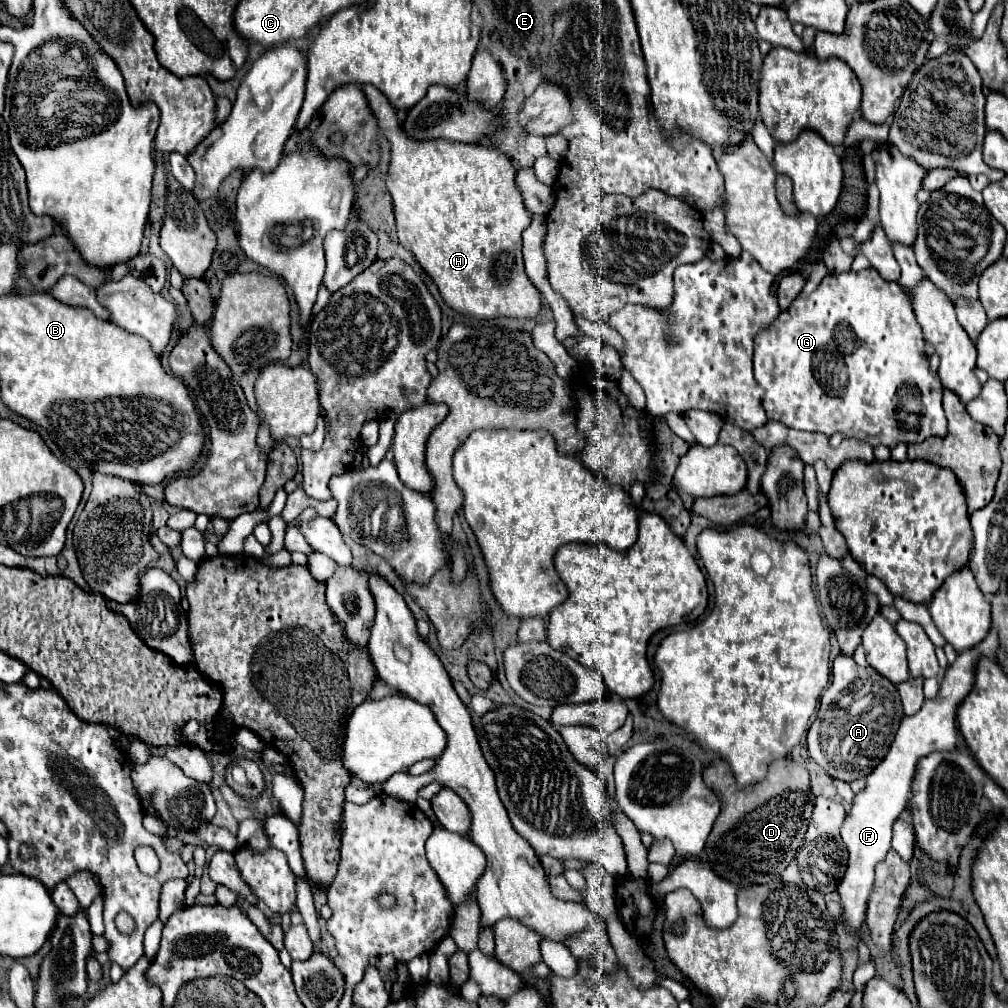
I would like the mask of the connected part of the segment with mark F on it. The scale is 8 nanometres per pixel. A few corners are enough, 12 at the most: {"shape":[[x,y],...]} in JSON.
{"shape":[[997,626],[945,670],[935,698],[905,716],[841,826],[845,928],[859,934],[875,862],[907,808],[915,762],[953,750],[955,712]]}

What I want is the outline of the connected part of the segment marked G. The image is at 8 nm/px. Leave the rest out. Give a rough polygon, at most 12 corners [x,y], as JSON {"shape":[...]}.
{"shape":[[827,274],[755,336],[767,418],[947,434],[911,298]]}

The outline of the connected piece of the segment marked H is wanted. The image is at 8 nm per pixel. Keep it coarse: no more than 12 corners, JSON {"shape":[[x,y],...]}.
{"shape":[[391,142],[399,242],[443,300],[533,318],[515,166],[483,144]]}

